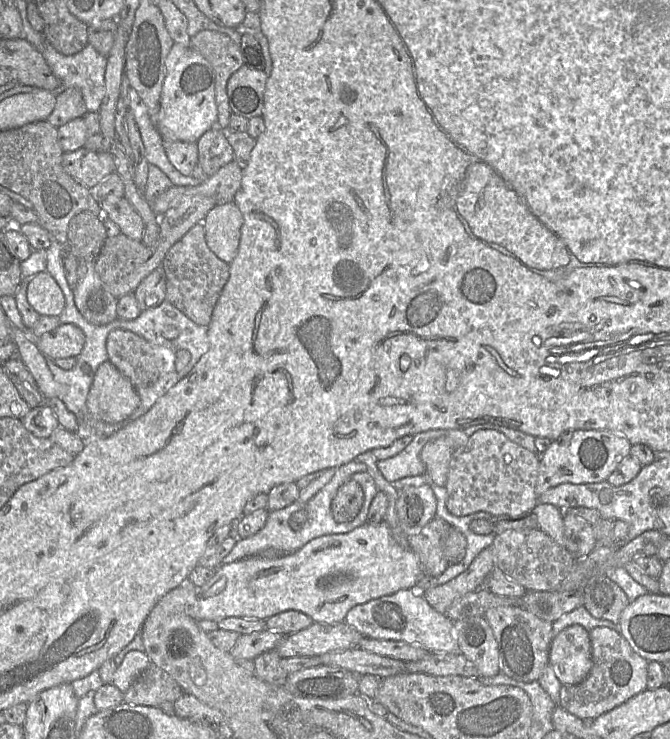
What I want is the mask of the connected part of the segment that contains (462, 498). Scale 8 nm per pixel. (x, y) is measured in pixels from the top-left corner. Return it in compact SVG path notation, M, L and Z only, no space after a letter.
M476 431L452 454L445 484L448 511L458 517L476 512L492 516L527 516L537 505L535 486L539 460L540 455L515 444L498 431Z

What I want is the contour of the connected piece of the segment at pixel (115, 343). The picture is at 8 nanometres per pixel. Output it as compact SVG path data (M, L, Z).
M112 330L106 339L108 361L128 378L135 389L154 384L159 377L151 345L128 330Z

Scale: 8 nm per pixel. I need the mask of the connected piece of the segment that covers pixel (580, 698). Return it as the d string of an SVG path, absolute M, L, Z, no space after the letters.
M595 627L589 631L593 666L579 684L562 685L559 706L583 719L593 720L647 689L648 663L617 631Z

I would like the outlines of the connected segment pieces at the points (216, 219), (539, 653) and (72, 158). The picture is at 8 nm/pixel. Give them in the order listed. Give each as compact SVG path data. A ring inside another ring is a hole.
M236 202L215 205L202 222L209 249L228 265L237 256L244 218Z
M515 605L490 608L486 611L484 617L492 628L498 643L500 672L520 682L538 680L549 664L553 623L540 619Z
M82 147L63 153L62 166L78 183L92 190L115 171L115 160L111 151L91 151Z

